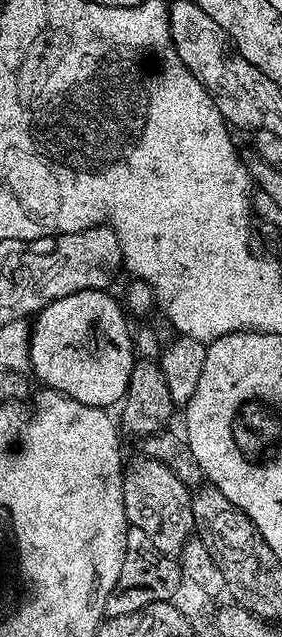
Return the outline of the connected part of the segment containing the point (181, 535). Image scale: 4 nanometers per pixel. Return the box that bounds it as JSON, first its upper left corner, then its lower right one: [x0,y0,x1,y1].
[121,455,194,555]

